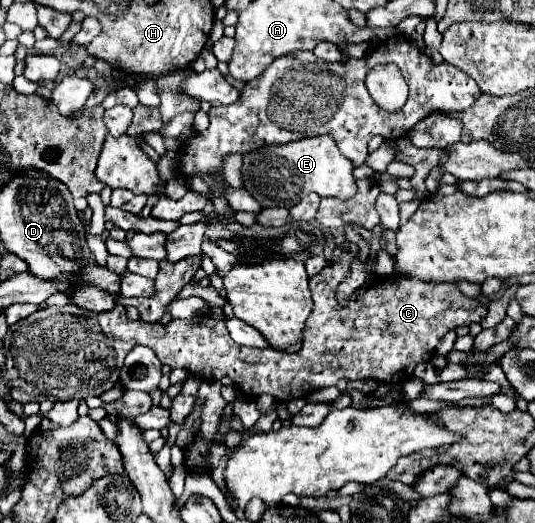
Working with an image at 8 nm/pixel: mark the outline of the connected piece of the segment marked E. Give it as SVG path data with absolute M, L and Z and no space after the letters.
M329 135L307 137L289 145L269 145L257 149L257 153L243 155L243 179L245 189L265 207L291 209L307 193L339 199L349 199L357 193L353 163L341 155L337 143Z

